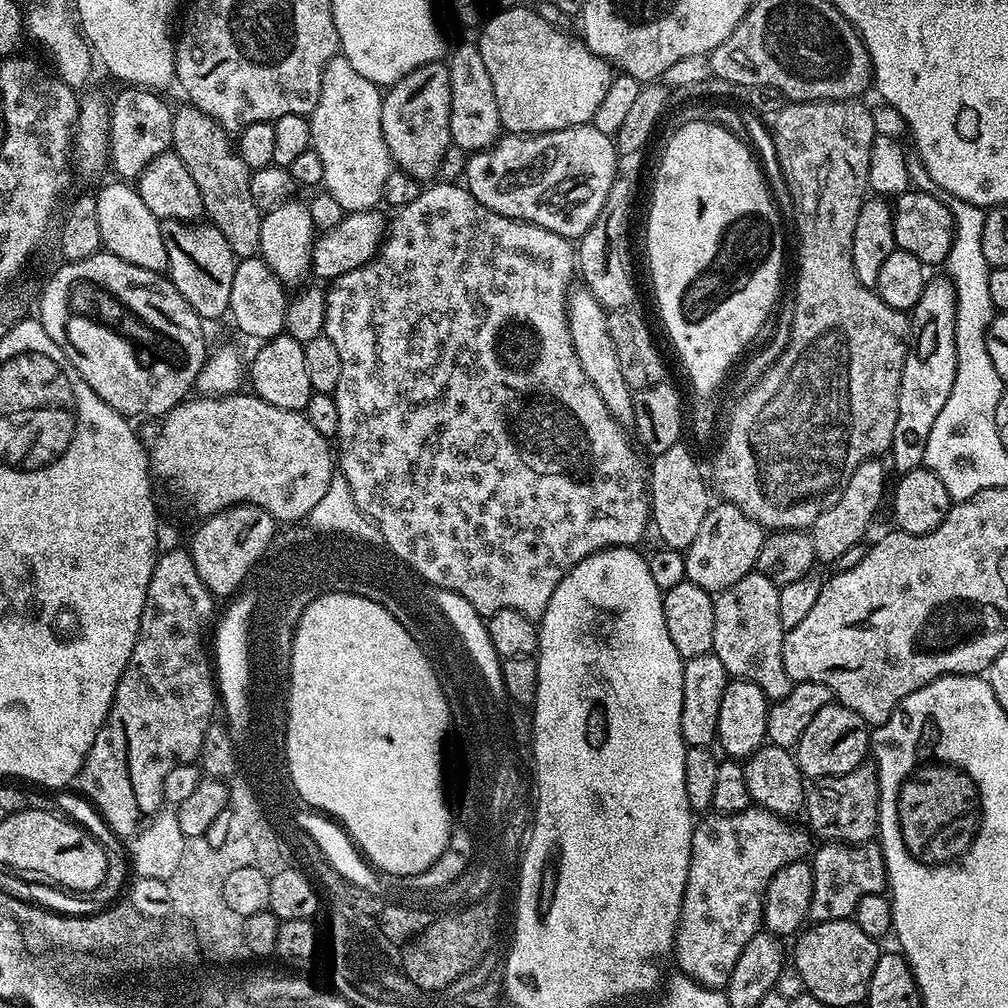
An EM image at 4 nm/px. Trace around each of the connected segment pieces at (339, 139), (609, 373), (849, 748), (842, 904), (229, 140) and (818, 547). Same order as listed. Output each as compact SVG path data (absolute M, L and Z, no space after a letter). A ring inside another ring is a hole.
M337 54L322 70L322 88L310 123L311 148L322 158L323 187L334 194L345 213L375 209L382 200L386 174L394 167L382 134L382 92L378 85L362 78L347 58Z
M573 287L566 296L568 329L570 342L574 346L574 354L578 354L582 371L586 373L586 378L590 378L594 390L598 390L602 402L606 402L606 410L610 410L614 422L618 422L625 430L632 430L634 429L634 402L632 401L634 390L626 386L626 378L622 375L622 365L618 362L618 353L614 351L614 341L610 339L608 312L600 305L598 298L590 294L588 288L576 287Z
M839 702L822 706L818 714L814 714L810 726L802 730L802 738L797 742L794 755L800 771L813 781L827 776L850 774L850 770L859 768L870 756L870 726L854 710L850 710Z
M824 842L819 847L820 849L817 852L815 849L810 856L814 874L814 894L810 902L808 920L812 924L855 917L858 902L862 902L866 894L881 894L887 889L888 875L879 843Z
M191 106L176 108L172 114L171 151L186 162L198 194L202 194L204 216L215 228L222 230L230 250L237 258L255 256L260 251L262 238L262 210L250 198L250 169L242 162L234 147L233 137L210 114Z
M880 458L862 462L862 466L854 470L850 482L846 482L846 490L842 490L842 498L838 498L838 502L834 502L830 510L822 510L822 514L814 518L810 535L817 561L835 562L838 558L842 558L842 554L846 554L846 550L850 550L850 546L859 544L865 539L863 536L867 534L868 527L871 526L872 519L875 518L876 511L880 508L880 503L883 500L885 503L886 493L890 488L889 469L886 464L886 469L884 469L883 463L885 464L885 461ZM884 491L886 491L885 496Z

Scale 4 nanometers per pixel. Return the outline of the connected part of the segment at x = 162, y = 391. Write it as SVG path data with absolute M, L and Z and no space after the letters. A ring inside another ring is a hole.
M99 250L90 257L61 264L61 268L45 282L44 293L40 296L38 319L46 334L62 346L62 354L70 358L90 390L94 390L94 394L115 412L129 418L164 417L193 391L196 376L204 365L205 325L200 316L190 302L178 294L167 275L142 270L142 266L122 262L122 258L109 252Z

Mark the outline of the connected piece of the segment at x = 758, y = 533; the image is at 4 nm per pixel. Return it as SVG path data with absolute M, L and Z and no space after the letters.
M727 502L719 503L713 503L709 507L706 518L702 518L698 535L684 552L687 580L713 594L722 593L734 586L734 582L746 578L746 574L756 568L766 535L766 529L754 522L754 518L747 516L738 506Z

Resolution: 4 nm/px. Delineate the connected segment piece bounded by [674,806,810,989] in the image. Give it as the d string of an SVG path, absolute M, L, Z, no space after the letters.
M751 807L741 812L716 812L708 814L705 820L697 819L692 830L692 845L690 846L690 870L686 878L686 890L682 898L682 910L680 911L680 921L676 927L676 942L674 945L674 961L681 973L694 979L699 984L703 984L708 988L723 989L728 983L731 970L734 964L742 954L743 947L746 946L750 939L754 938L756 932L762 928L762 913L764 911L764 891L767 890L768 884L772 880L774 874L778 874L778 870L782 870L782 866L786 866L795 860L803 860L809 855L810 847L808 848L808 840L810 836L803 827L795 828L792 822L789 822L779 812L771 812L769 808Z

